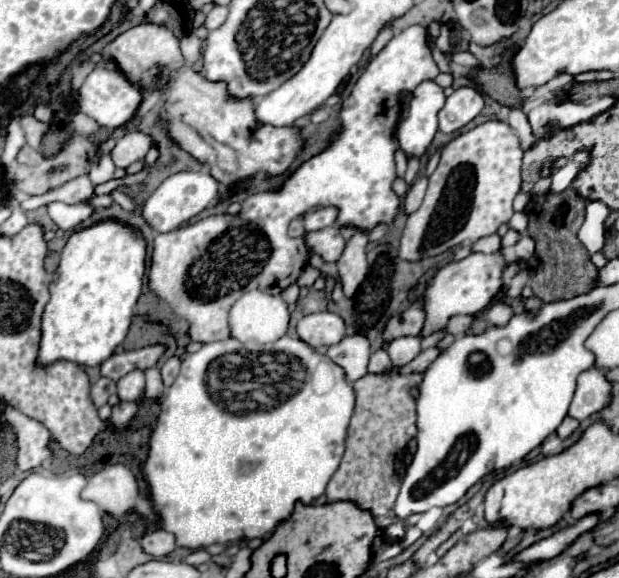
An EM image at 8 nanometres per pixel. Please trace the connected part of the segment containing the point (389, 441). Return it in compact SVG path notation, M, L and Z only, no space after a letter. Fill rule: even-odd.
M397 370L385 374L365 374L361 380L353 384L357 392L355 414L349 424L347 432L347 448L341 460L339 470L327 484L325 496L329 502L337 500L351 500L357 506L371 510L373 516L383 516L389 508L393 508L399 492L399 472L397 462L405 452L407 442L413 438L413 420L415 420L415 398L409 394L409 388L421 382L419 374L399 374ZM361 426L369 426L367 438L359 438ZM371 428L377 428L373 436Z

